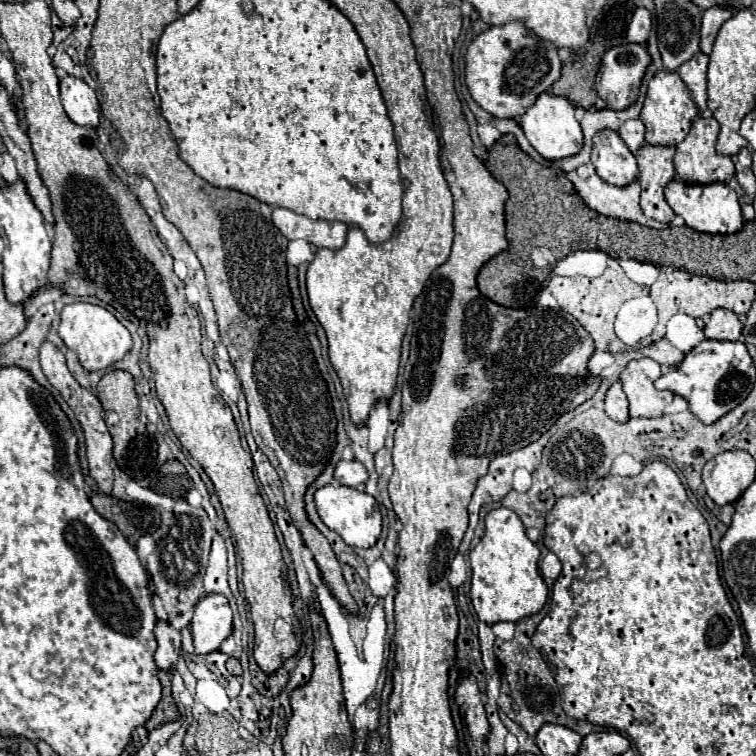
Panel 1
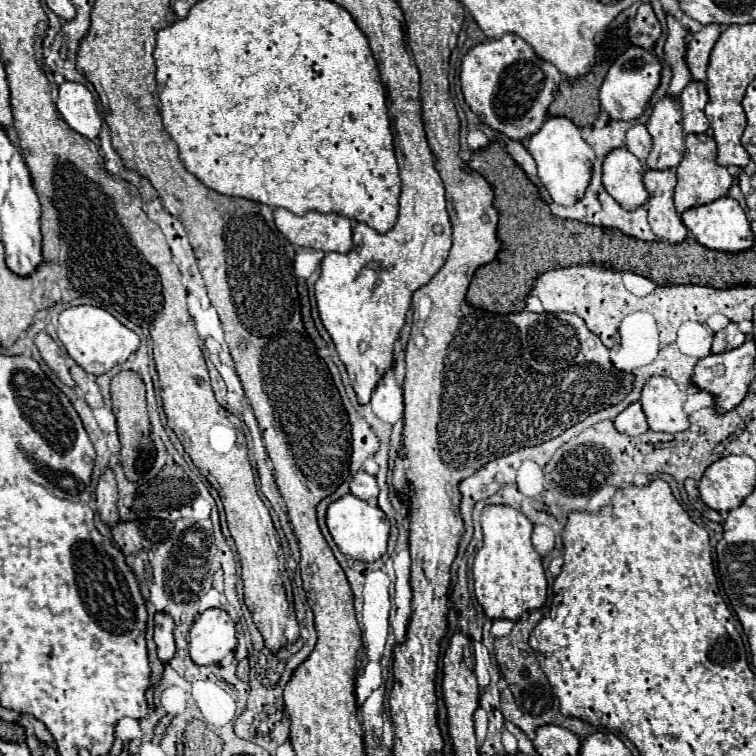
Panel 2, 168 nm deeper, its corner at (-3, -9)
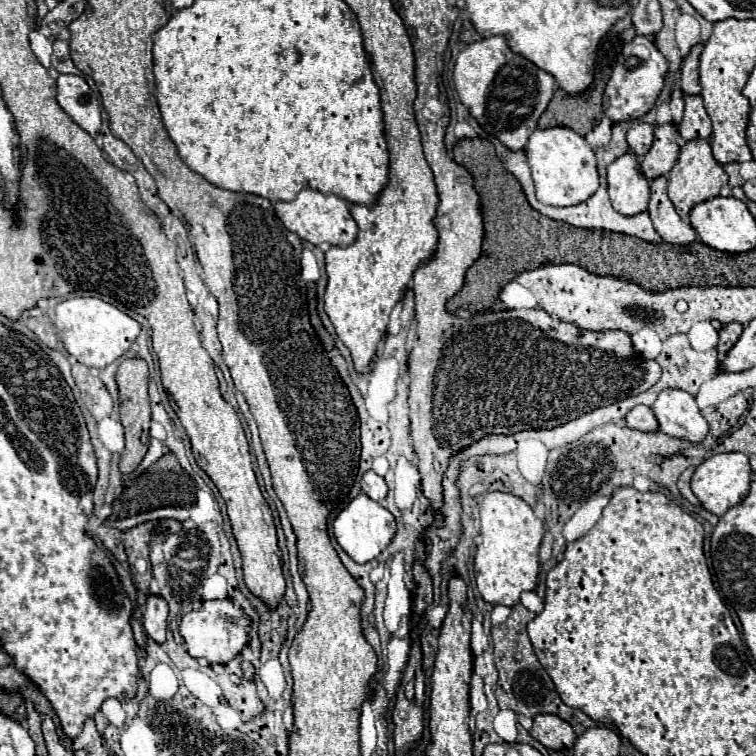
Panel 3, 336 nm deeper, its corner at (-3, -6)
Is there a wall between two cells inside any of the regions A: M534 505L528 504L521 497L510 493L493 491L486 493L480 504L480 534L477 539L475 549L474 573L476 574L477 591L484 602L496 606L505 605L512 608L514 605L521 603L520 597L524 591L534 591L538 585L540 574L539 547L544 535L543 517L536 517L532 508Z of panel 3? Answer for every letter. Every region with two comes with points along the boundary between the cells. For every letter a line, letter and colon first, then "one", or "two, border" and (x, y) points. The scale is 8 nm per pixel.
A: one

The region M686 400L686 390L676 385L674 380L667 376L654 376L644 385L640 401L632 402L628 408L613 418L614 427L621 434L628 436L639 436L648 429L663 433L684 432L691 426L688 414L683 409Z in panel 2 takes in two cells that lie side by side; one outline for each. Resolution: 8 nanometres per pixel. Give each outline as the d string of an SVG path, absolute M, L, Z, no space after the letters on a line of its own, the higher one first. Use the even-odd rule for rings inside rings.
M654 376L642 389L640 404L653 432L678 433L689 430L691 423L683 409L687 400L684 388L667 376Z
M639 401L632 402L628 408L613 418L614 427L621 434L639 436L649 429L646 414Z

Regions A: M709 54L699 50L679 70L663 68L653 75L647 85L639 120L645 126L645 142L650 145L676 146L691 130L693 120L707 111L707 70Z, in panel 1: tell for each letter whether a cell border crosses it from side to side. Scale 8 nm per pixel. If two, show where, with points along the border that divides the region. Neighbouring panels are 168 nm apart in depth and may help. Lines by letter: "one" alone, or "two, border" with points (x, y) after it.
A: two, border (678, 70), (678, 74), (688, 88), (694, 103), (701, 113)

